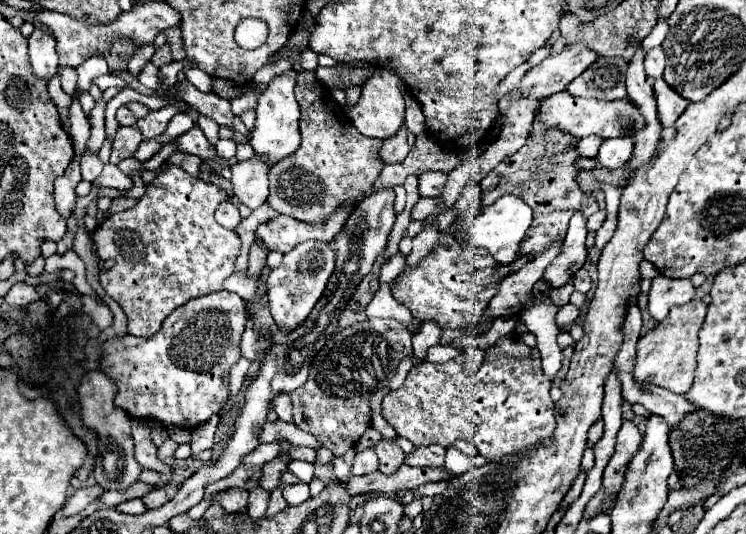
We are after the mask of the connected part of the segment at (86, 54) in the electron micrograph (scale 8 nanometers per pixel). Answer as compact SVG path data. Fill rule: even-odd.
M166 2L136 4L130 12L122 12L120 18L116 18L112 24L86 24L84 20L76 20L76 18L70 18L66 14L52 12L52 10L30 12L30 14L36 16L38 20L42 20L42 24L46 24L52 30L52 34L56 38L56 52L60 56L62 66L76 68L84 60L88 60L96 50L100 50L114 74L126 70L126 64L128 64L128 60L132 58L132 54L136 52L138 46L152 44L154 36L160 30L166 30L166 28L172 28L172 26L180 24L180 12L176 12ZM120 42L122 42L122 48L116 48Z

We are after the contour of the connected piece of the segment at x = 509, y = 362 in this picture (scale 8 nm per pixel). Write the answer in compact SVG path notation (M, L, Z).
M508 334L500 338L496 346L486 350L484 364L478 372L464 374L463 362L462 354L444 363L424 362L420 366L414 366L404 384L384 396L382 416L398 436L410 440L414 446L440 444L444 448L452 446L460 438L466 438L472 440L478 446L480 454L486 458L502 458L552 436L556 426L554 402L550 398L552 382L540 368L540 354L536 348L528 348L526 344L514 340L512 334Z

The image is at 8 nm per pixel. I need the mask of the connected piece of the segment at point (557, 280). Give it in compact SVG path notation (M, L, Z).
M576 212L570 220L570 228L566 234L566 240L562 244L560 254L550 262L550 266L544 270L544 280L552 288L562 288L566 286L574 274L584 266L586 262L586 218L582 212Z

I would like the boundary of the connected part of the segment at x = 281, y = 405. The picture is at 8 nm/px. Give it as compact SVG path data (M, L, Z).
M284 394L284 396L278 396L274 400L274 410L278 414L278 420L284 420L284 422L294 422L292 420L292 404L290 404L290 396Z

